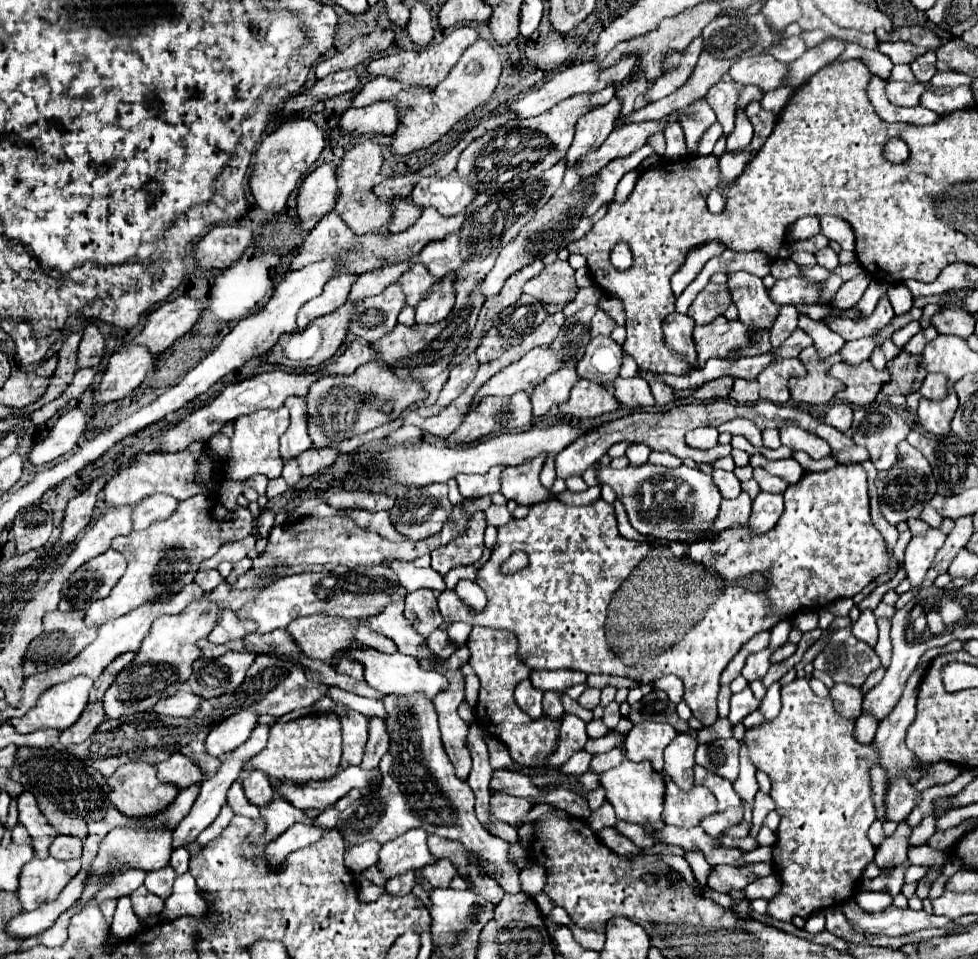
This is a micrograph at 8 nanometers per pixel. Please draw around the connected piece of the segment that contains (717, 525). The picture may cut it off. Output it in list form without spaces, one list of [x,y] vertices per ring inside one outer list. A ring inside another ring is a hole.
[[[744,491],[740,493],[738,498],[722,500],[720,514],[714,522],[714,530],[722,532],[722,530],[728,530],[730,526],[746,524],[748,518],[750,518],[750,510],[752,510],[752,500]]]

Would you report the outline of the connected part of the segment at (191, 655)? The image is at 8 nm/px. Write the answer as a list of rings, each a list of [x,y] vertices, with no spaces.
[[[198,570],[194,582],[198,582],[206,590],[204,598],[200,602],[194,602],[194,606],[190,606],[186,614],[162,616],[152,624],[150,634],[142,640],[142,646],[136,652],[130,666],[126,666],[116,676],[116,680],[102,698],[106,720],[118,720],[124,716],[132,716],[136,712],[148,712],[160,698],[176,694],[176,690],[190,678],[194,660],[202,656],[202,652],[194,646],[194,642],[206,638],[210,630],[216,626],[218,608],[210,602],[208,596],[218,584],[226,580],[220,576],[218,570]]]

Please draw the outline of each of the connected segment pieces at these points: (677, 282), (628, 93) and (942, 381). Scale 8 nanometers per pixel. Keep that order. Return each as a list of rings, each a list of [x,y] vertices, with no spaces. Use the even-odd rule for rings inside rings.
[[[708,242],[708,244],[704,244],[704,246],[694,248],[694,250],[688,254],[684,266],[672,276],[672,290],[674,290],[674,294],[680,296],[682,290],[684,290],[684,288],[698,276],[698,272],[704,268],[704,264],[708,262],[708,258],[722,254],[724,248],[726,248],[726,246],[724,246],[722,242],[716,242],[716,244],[714,244],[714,242]]]
[[[640,72],[638,78],[634,76],[634,80],[626,80],[626,82],[622,82],[622,84],[616,86],[616,96],[622,98],[622,112],[620,112],[622,116],[632,114],[634,110],[638,110],[638,108],[642,108],[642,106],[648,104],[648,100],[646,100],[644,94],[652,86],[652,82],[648,82],[642,76],[644,74]]]
[[[928,374],[918,392],[928,400],[942,400],[948,394],[946,378],[942,378],[942,374]]]

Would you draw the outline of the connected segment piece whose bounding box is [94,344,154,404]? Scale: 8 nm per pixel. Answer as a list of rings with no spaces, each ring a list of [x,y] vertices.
[[[128,346],[122,352],[110,356],[98,390],[94,392],[94,404],[108,404],[128,396],[136,390],[144,376],[152,370],[154,356],[144,346]]]

